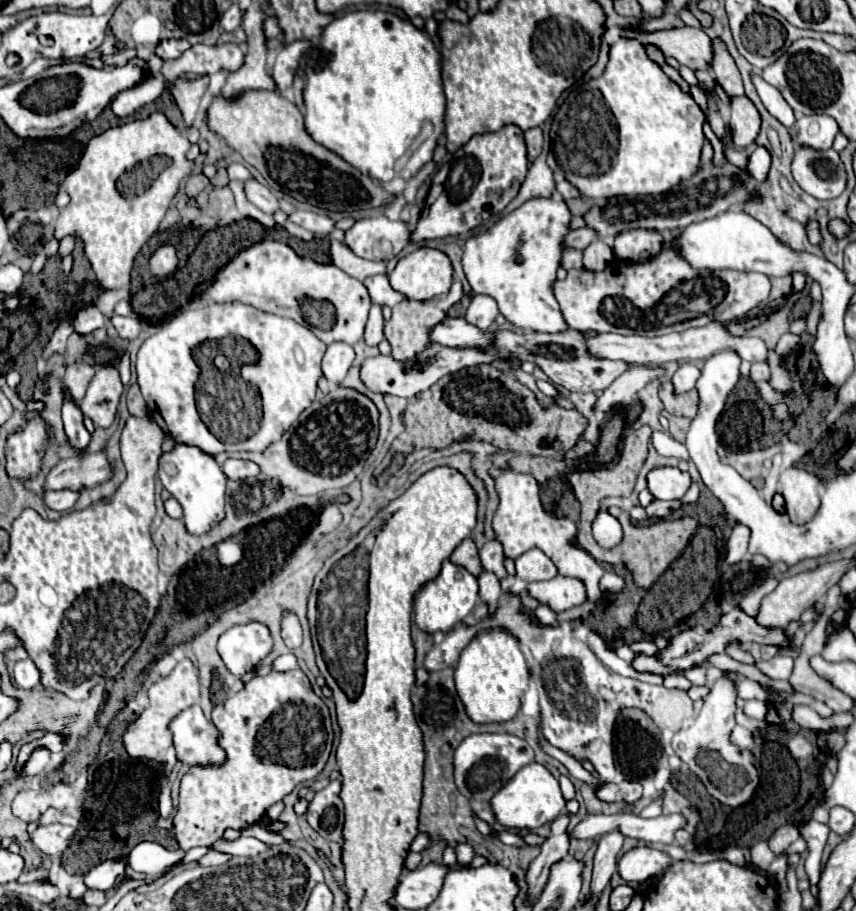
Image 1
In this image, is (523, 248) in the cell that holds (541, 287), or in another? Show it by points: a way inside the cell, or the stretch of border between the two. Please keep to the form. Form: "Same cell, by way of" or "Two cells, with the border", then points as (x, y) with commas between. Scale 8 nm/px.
Same cell, by way of (535, 264)

